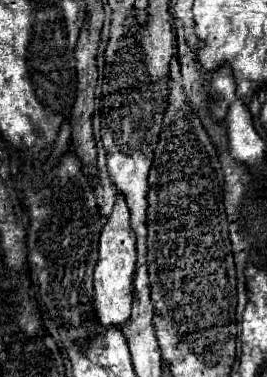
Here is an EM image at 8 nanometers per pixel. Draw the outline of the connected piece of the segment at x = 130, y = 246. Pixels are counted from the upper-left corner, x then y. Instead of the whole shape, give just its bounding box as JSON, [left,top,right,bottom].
[94,196,136,328]

